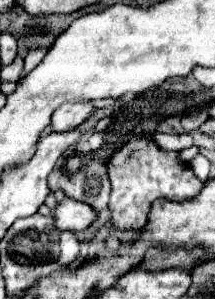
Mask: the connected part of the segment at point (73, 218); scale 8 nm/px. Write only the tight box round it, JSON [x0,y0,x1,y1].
[55,197,97,231]

